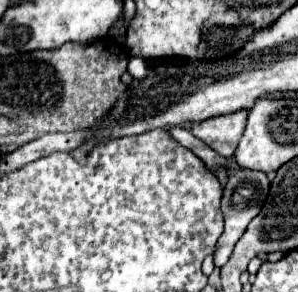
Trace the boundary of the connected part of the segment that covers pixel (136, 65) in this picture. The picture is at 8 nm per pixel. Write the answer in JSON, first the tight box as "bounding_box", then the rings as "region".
{"bounding_box":[128,58,148,80],"region":[[[130,58],[130,62],[128,62],[128,72],[132,74],[134,80],[142,80],[142,78],[146,78],[148,75],[146,61],[142,60],[142,58]]]}

